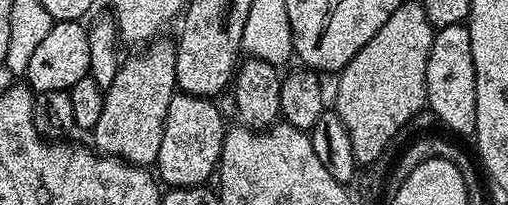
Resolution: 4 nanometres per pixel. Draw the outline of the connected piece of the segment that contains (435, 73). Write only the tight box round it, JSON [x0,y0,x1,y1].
[427,22,477,134]

